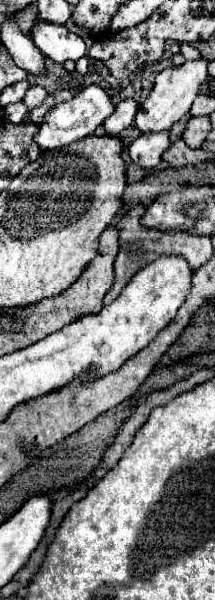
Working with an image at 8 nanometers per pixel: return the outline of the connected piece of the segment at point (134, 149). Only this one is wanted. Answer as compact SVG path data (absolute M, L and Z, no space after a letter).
M152 132L150 136L136 138L128 148L128 156L138 168L156 168L168 146L168 132Z

